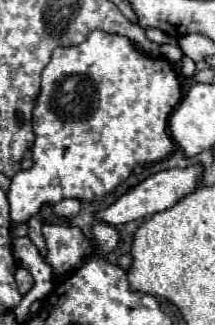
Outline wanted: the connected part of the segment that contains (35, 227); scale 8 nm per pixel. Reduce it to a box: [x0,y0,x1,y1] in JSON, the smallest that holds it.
[27,215,47,255]

